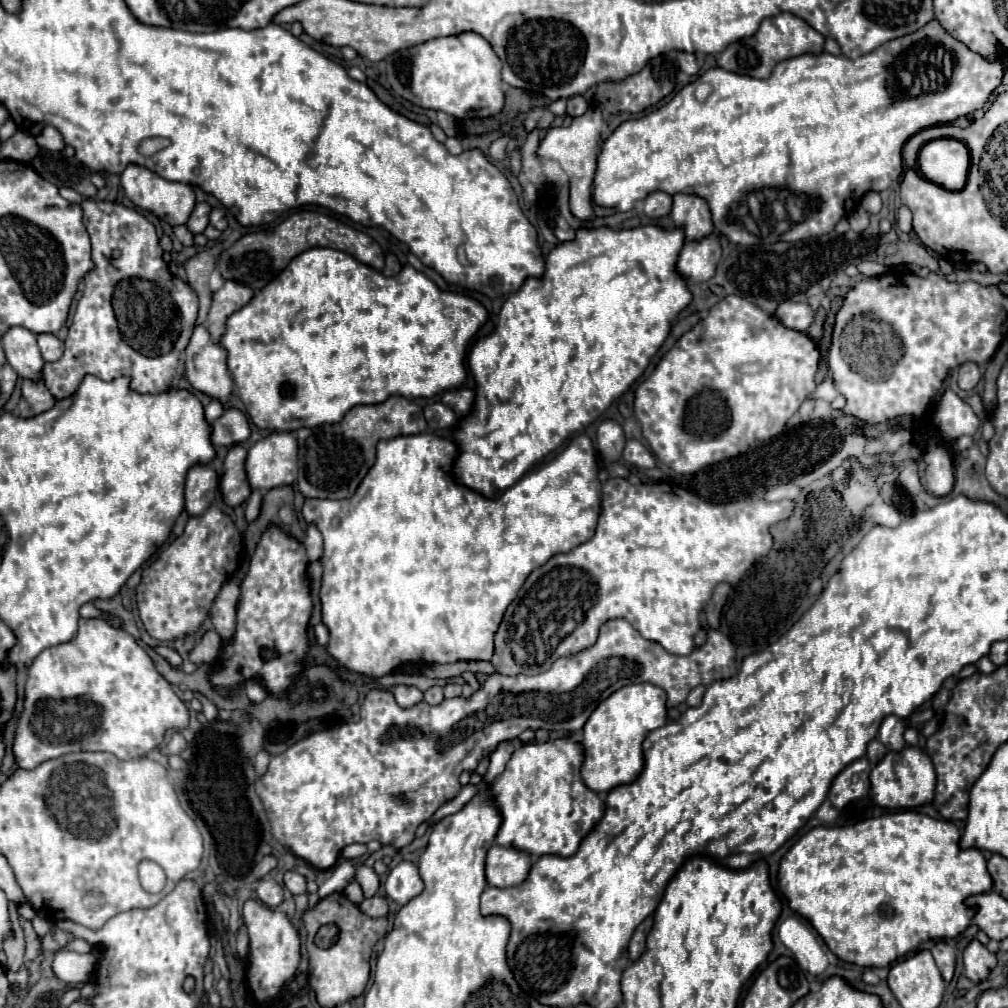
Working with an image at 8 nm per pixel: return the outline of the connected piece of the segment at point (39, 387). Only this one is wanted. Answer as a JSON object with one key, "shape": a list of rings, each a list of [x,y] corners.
{"shape":[[[24,381],[22,383],[22,399],[18,403],[18,415],[24,419],[36,417],[44,411],[48,411],[50,407],[54,407],[56,399],[50,395],[50,391],[46,389],[44,381]]]}

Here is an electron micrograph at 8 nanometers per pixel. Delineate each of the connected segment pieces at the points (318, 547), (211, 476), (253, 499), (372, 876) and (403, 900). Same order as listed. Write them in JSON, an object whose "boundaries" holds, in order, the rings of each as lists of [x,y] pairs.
{"boundaries":[[[[310,527],[306,529],[306,537],[302,541],[304,549],[306,549],[306,555],[310,561],[318,561],[320,555],[322,555],[322,535],[318,533],[316,527]]],[[[194,465],[186,475],[186,511],[200,515],[214,501],[218,489],[218,475],[210,465]]],[[[252,491],[250,499],[246,501],[246,519],[256,521],[260,517],[260,511],[262,511],[262,493]]],[[[358,865],[356,869],[356,879],[364,891],[364,897],[374,897],[378,887],[380,887],[380,877],[374,873],[372,867],[366,865]]],[[[402,861],[398,863],[386,879],[386,893],[392,901],[406,905],[410,899],[424,891],[424,883],[420,879],[420,871],[414,863]]]]}

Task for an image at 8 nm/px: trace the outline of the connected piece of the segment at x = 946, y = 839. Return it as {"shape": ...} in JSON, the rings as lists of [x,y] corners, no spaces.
{"shape":[[[916,811],[886,813],[886,815],[872,817],[872,819],[866,819],[866,821],[854,823],[854,825],[846,825],[846,827],[816,827],[816,829],[808,831],[806,835],[802,835],[798,839],[798,843],[792,845],[792,849],[782,857],[780,867],[778,867],[778,887],[784,893],[784,897],[788,899],[790,909],[812,923],[812,927],[818,931],[818,935],[826,941],[826,945],[838,959],[856,963],[860,967],[884,967],[884,965],[894,963],[898,957],[904,957],[912,949],[916,949],[922,941],[950,939],[950,937],[956,937],[958,933],[962,933],[970,925],[970,919],[974,915],[964,905],[964,899],[974,893],[990,891],[992,877],[986,871],[984,855],[978,849],[960,849],[958,841],[960,841],[960,833],[954,823],[950,823],[946,819],[932,819],[932,817],[916,813]]]}

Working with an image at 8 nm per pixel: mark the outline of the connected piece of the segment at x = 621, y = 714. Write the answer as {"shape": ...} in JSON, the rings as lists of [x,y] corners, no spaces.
{"shape":[[[632,683],[614,691],[604,699],[584,725],[584,749],[586,759],[582,765],[582,781],[592,791],[610,791],[618,785],[630,783],[638,777],[644,767],[642,741],[658,727],[668,723],[666,711],[666,691],[654,687],[652,683]]]}

